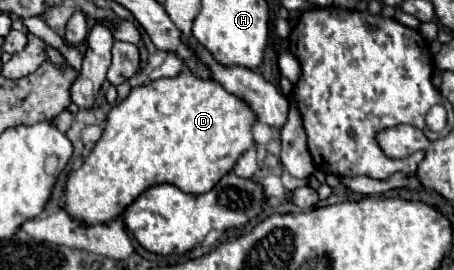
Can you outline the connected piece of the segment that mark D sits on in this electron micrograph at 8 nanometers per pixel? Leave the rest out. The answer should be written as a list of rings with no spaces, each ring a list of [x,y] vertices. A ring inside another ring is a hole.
[[[184,69],[176,77],[162,77],[132,89],[126,101],[112,107],[106,121],[108,123],[100,141],[94,145],[84,163],[70,173],[66,183],[66,213],[90,225],[106,223],[118,217],[142,191],[156,183],[172,183],[194,195],[210,191],[234,169],[236,161],[256,145],[252,125],[258,119],[246,101],[224,91],[216,79],[202,79],[190,69]]]

